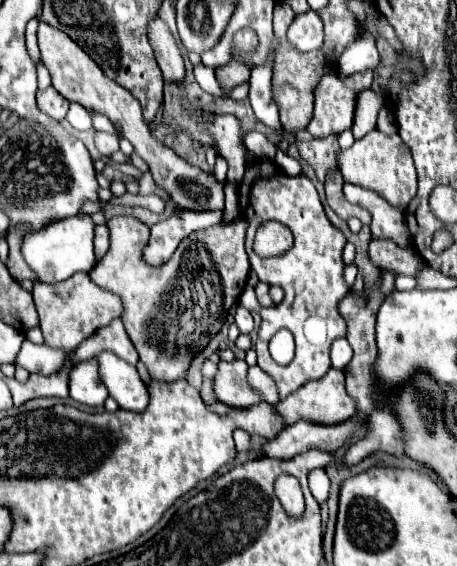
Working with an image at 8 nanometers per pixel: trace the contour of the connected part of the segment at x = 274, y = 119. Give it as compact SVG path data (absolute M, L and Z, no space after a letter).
M278 36L272 38L272 48L268 54L266 64L260 64L260 68L252 68L252 76L250 76L250 104L254 108L254 114L260 122L270 124L270 128L280 136L280 120L278 120L278 108L272 100L272 90L270 90L270 80L272 80L272 66L274 66L274 58L276 58L276 48L278 48L280 40Z

